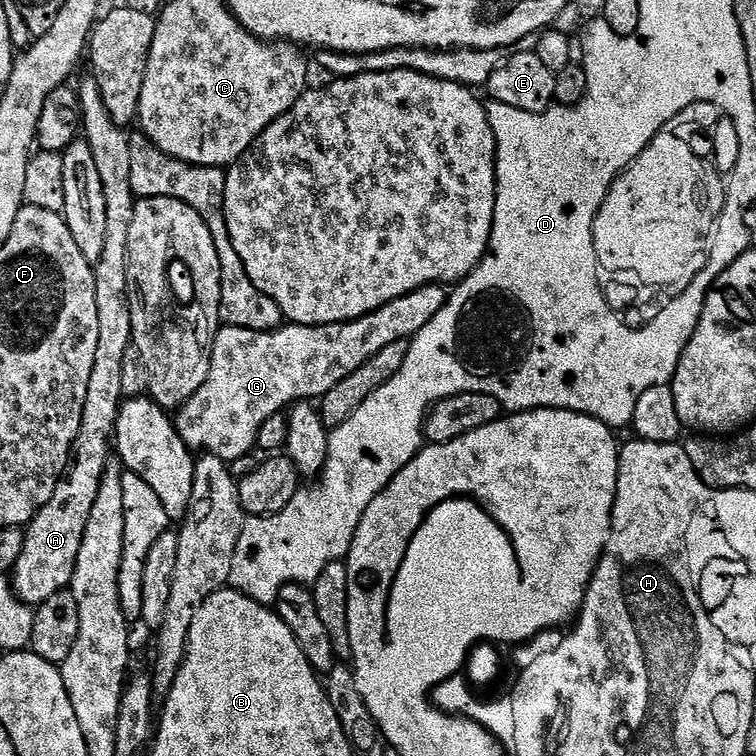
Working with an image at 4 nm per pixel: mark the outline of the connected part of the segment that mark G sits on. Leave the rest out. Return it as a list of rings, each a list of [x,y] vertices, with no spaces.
[[[427,284],[374,310],[369,316],[347,320],[345,324],[313,326],[289,323],[277,328],[275,332],[221,327],[212,347],[212,365],[206,382],[202,382],[198,394],[194,394],[194,398],[190,398],[175,413],[174,423],[182,442],[186,442],[186,446],[197,453],[216,455],[227,462],[249,455],[256,448],[258,430],[262,430],[262,422],[266,422],[266,418],[281,415],[297,402],[312,402],[323,398],[331,388],[338,386],[338,382],[342,382],[342,378],[346,378],[346,374],[354,374],[358,366],[370,362],[370,358],[374,358],[378,350],[390,346],[390,342],[411,341],[416,332],[422,330],[422,326],[426,326],[426,322],[430,322],[430,318],[434,318],[438,310],[442,310],[449,295],[449,289],[445,285]]]

